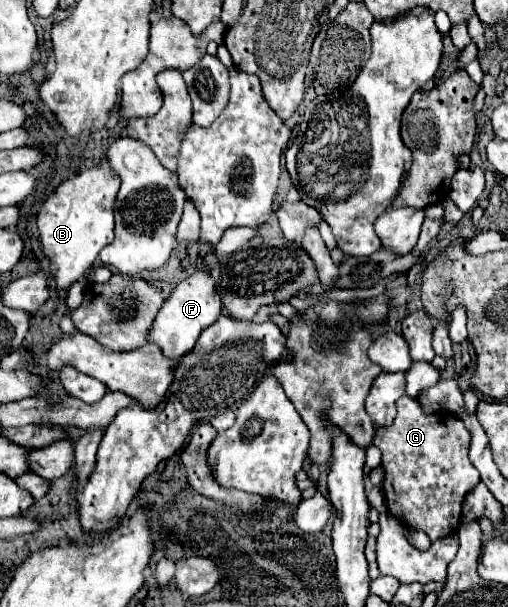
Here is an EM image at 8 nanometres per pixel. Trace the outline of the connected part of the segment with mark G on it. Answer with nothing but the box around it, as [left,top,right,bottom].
[372,395,480,541]

